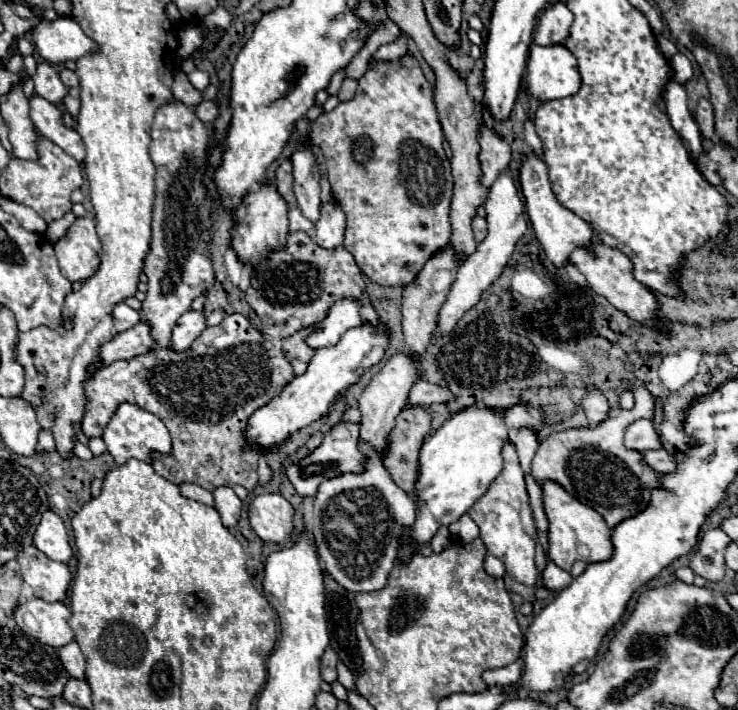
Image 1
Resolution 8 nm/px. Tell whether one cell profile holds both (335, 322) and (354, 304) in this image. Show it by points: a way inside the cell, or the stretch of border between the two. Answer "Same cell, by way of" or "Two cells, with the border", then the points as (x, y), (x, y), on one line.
Same cell, by way of (345, 315)

